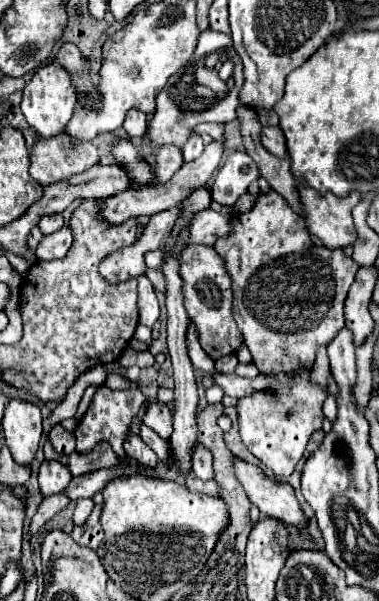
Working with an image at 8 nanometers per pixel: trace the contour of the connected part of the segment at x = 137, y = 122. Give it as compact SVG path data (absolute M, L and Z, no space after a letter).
M130 109L126 115L126 121L124 121L124 129L132 139L140 139L148 129L146 113L142 113L138 109Z

